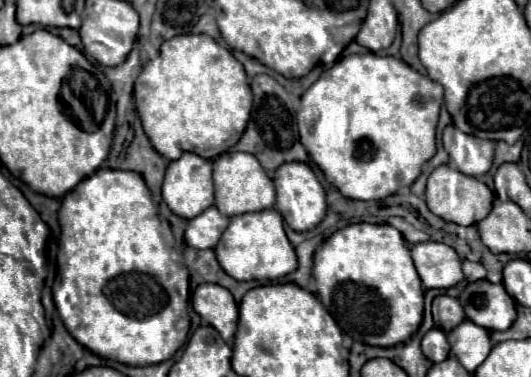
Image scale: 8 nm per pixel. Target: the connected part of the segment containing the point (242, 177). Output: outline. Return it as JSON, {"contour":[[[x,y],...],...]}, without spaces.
{"contour":[[[223,153],[213,159],[213,183],[215,183],[215,207],[223,215],[243,215],[251,211],[263,211],[273,207],[275,189],[273,181],[267,177],[255,155],[251,153]]]}

